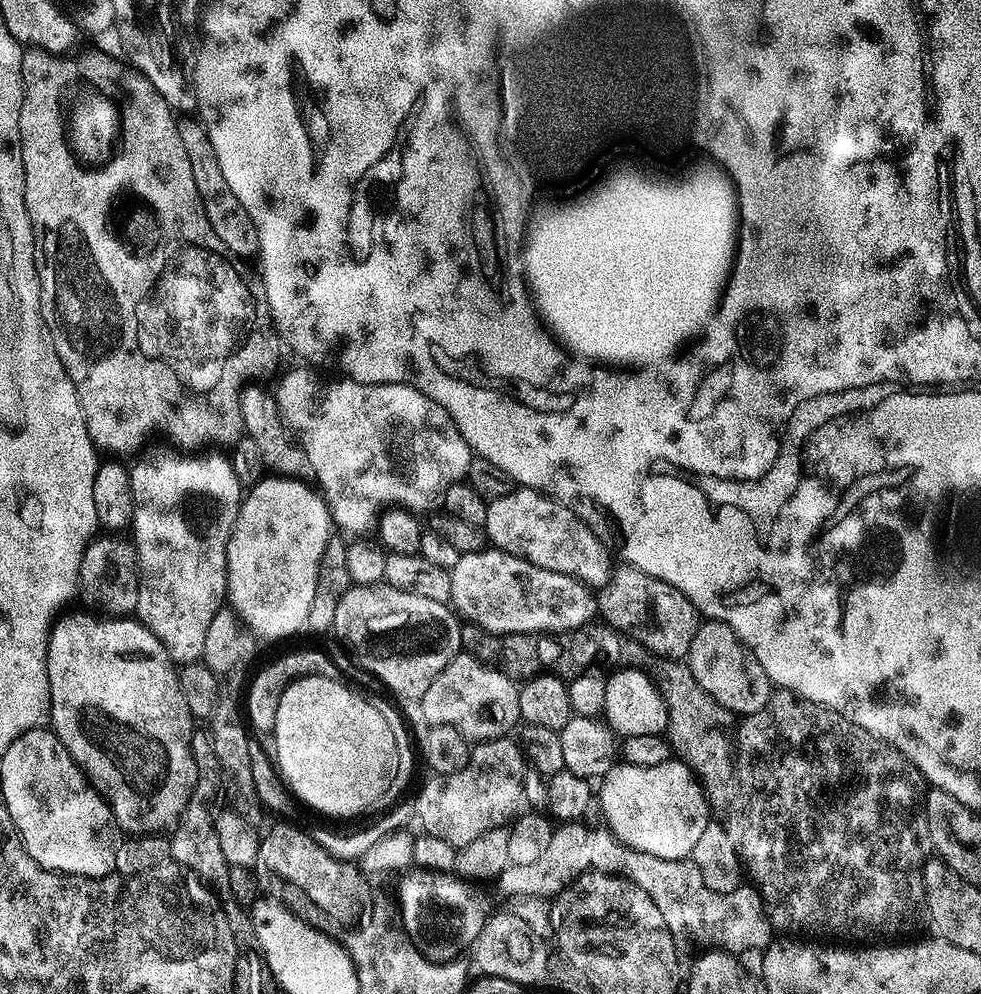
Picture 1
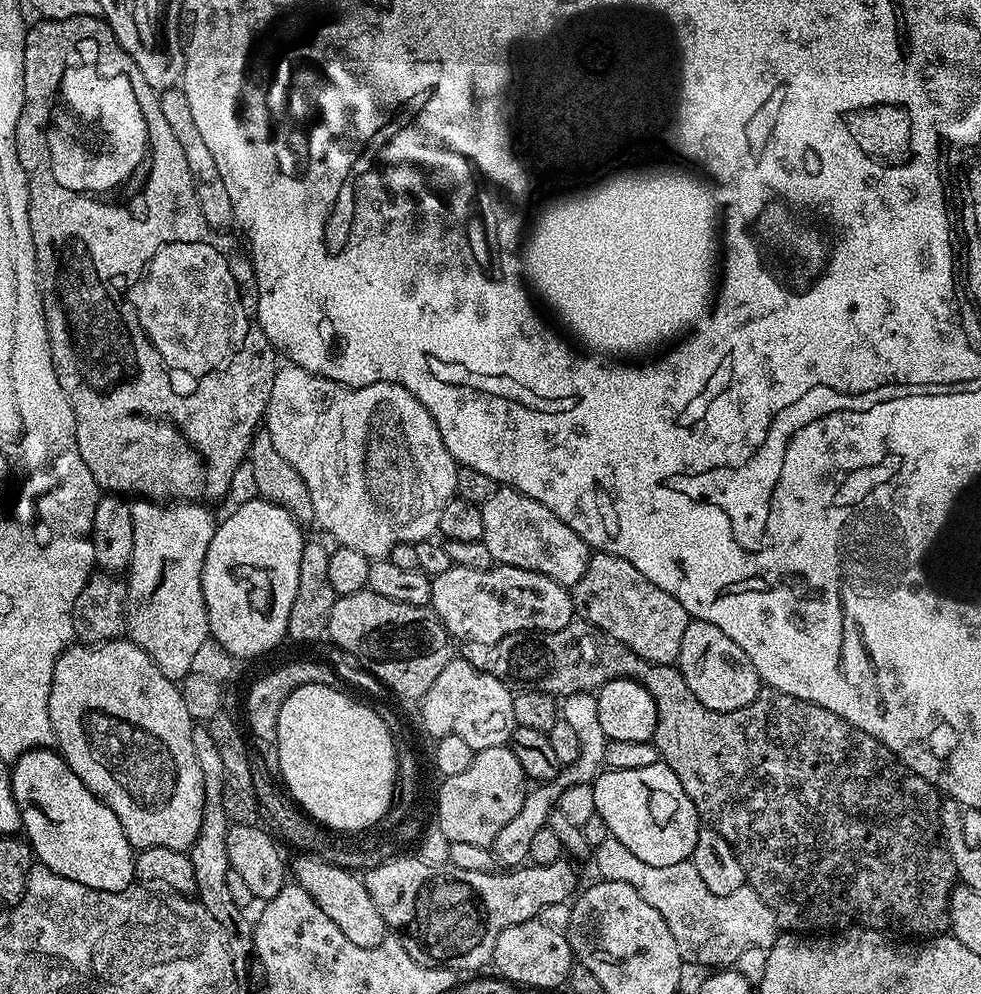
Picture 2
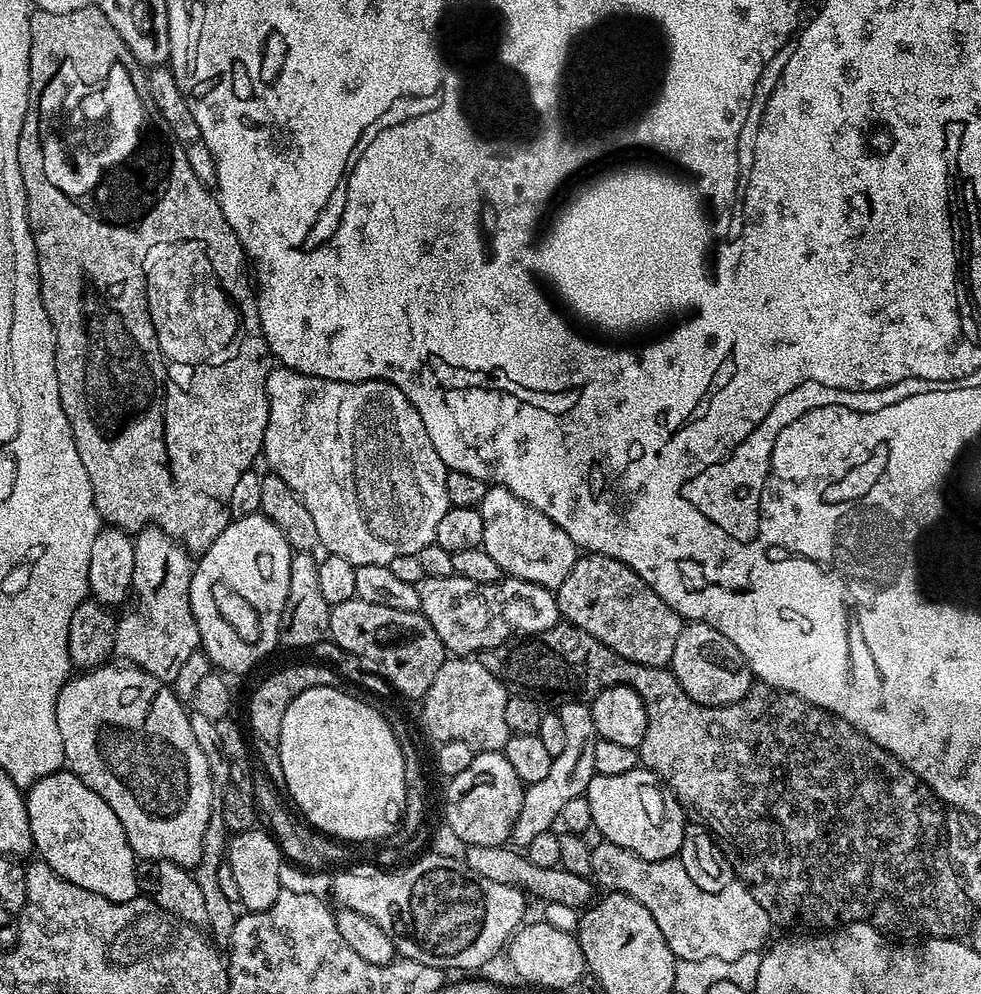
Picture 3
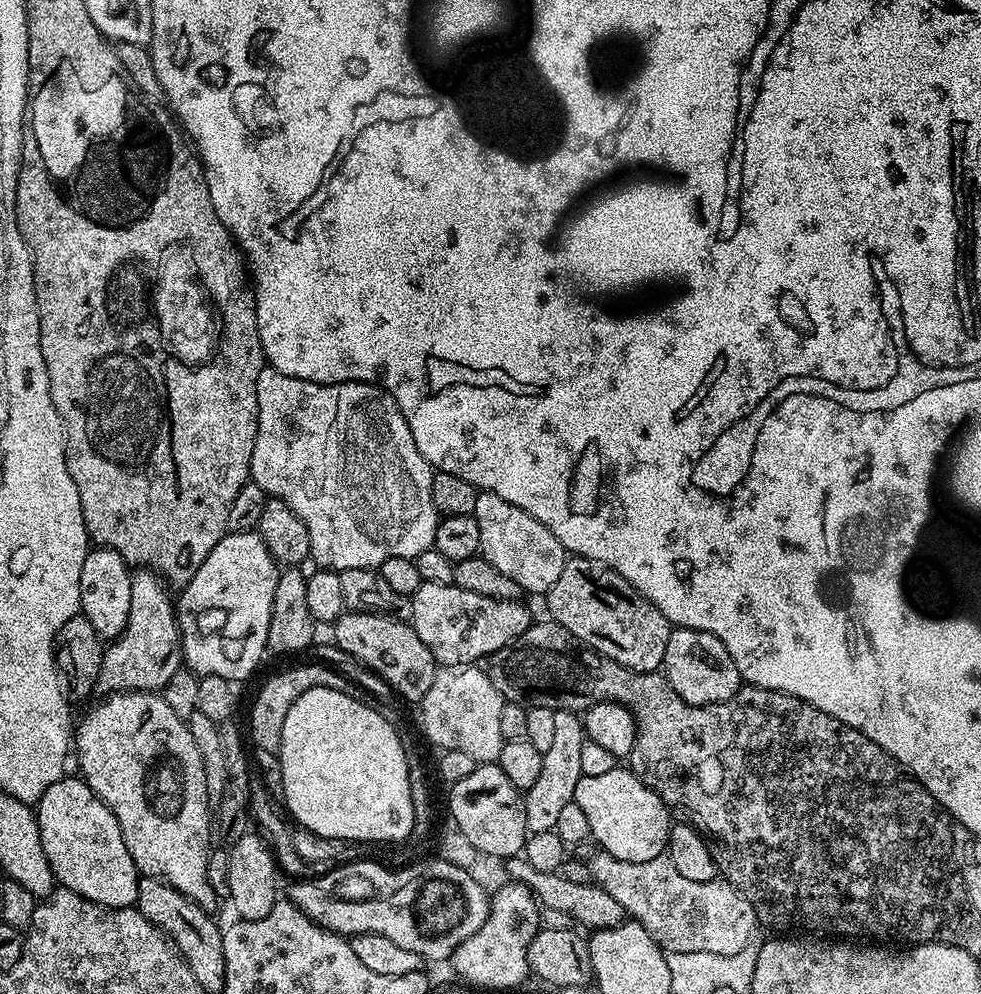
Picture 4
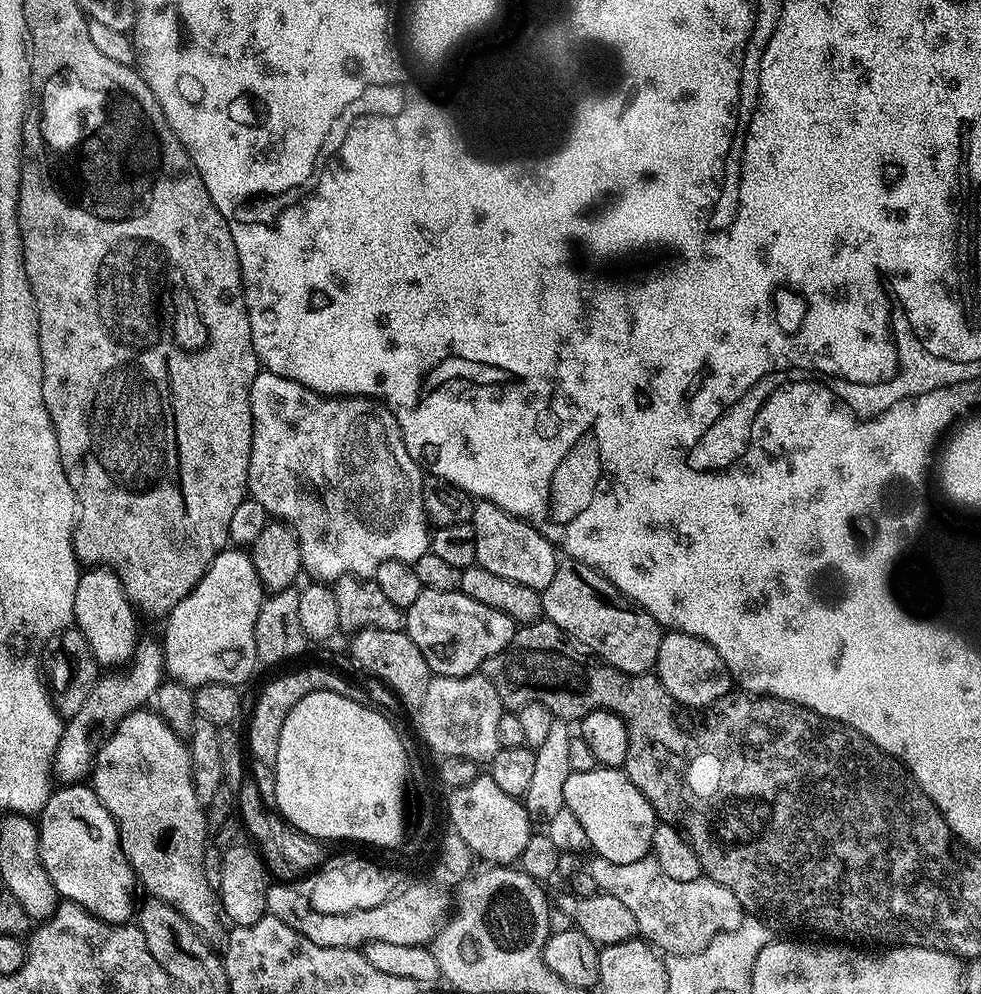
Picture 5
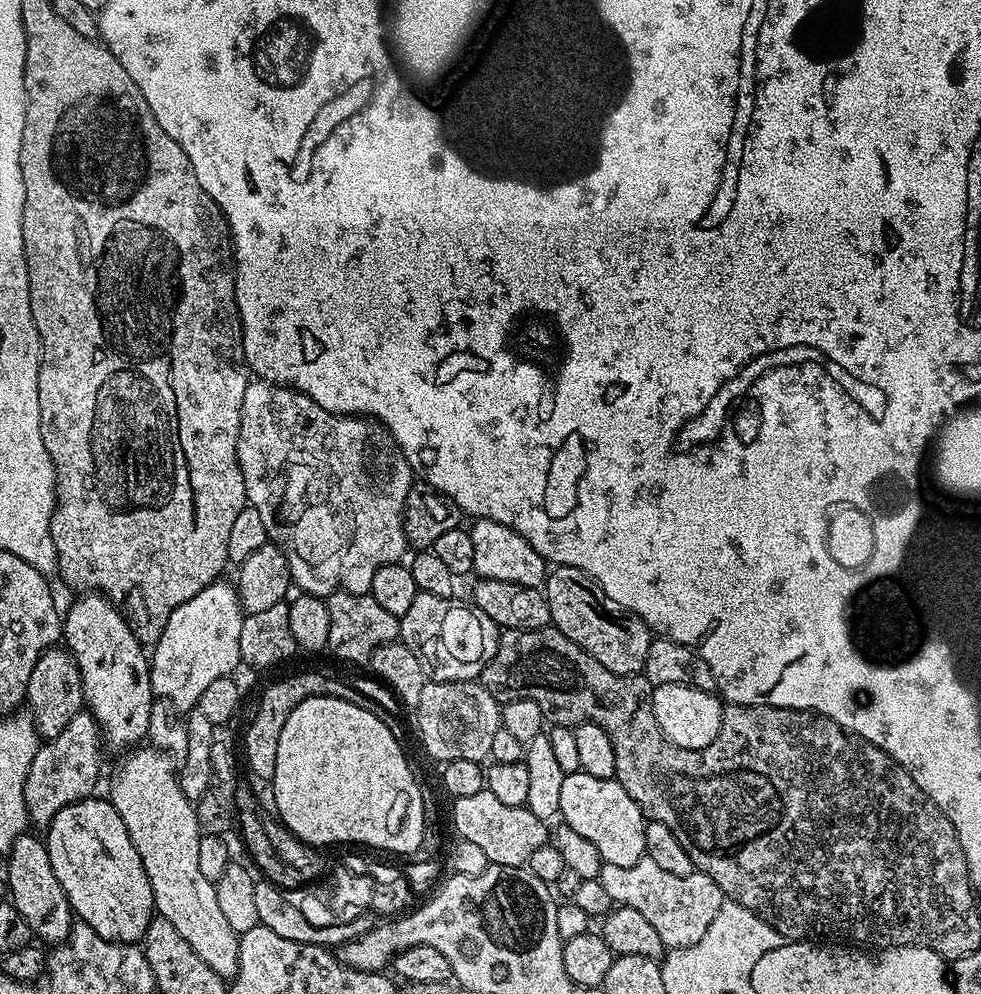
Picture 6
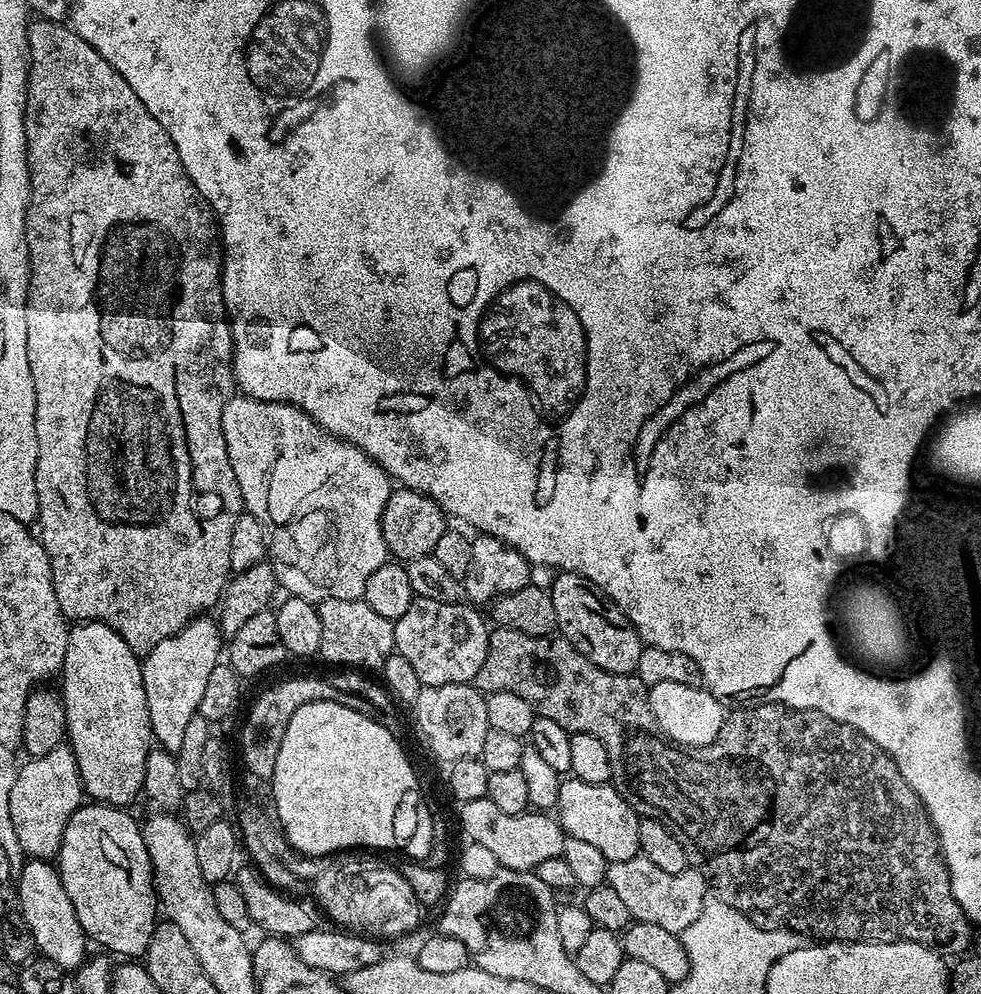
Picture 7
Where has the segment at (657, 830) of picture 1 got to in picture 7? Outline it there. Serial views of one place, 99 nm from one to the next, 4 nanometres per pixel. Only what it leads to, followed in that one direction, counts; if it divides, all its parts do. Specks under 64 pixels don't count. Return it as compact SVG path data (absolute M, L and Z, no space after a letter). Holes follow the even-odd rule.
M575 778L565 779L560 785L556 808L560 827L565 833L574 838L582 838L582 842L590 842L597 850L602 850L609 862L626 862L639 853L638 826L641 817L636 815L635 810L611 783L591 784Z

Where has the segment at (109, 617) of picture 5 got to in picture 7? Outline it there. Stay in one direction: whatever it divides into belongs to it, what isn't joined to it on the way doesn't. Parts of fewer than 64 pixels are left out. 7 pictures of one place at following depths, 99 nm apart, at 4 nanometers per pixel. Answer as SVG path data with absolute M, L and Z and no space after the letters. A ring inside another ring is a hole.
M97 620L80 622L68 633L66 658L64 659L64 666L62 669L62 677L63 676L64 688L62 687L62 695L64 698L64 709L66 710L66 722L68 723L66 740L72 749L74 758L78 762L78 774L80 775L81 782L84 783L85 793L87 793L93 801L101 804L128 806L128 803L130 803L136 795L137 797L141 795L144 787L144 771L146 770L147 754L154 744L152 727L150 726L150 710L146 706L146 690L144 689L144 683L142 682L141 657L134 650L130 650L130 646L126 646L124 639L110 626L106 626Z

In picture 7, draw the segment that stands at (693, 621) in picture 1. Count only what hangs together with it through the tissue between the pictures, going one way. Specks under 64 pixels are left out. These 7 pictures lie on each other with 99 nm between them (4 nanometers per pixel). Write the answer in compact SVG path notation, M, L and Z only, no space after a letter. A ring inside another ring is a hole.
M560 572L557 580L550 584L554 602L556 632L570 641L594 666L607 672L623 676L635 673L642 641L636 627L628 621L626 614L590 578L582 578L573 572Z

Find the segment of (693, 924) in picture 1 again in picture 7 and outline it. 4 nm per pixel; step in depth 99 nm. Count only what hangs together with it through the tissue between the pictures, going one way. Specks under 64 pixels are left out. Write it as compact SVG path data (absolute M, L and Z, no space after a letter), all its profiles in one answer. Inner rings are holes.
M639 854L626 862L611 861L606 884L622 898L633 921L654 922L654 926L662 926L662 930L677 934L684 932L686 926L690 926L690 922L698 918L706 899L706 881L699 872L685 870L670 874L654 866L650 858Z

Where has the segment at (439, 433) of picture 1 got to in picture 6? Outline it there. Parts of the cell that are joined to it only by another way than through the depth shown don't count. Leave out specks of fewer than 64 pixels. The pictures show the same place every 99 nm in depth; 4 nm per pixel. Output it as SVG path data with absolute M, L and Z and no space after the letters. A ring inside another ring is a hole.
M256 378L248 383L246 398L242 398L240 429L236 435L234 459L238 462L240 477L244 480L247 503L254 510L258 510L263 524L266 525L269 541L282 550L290 566L293 585L301 593L326 598L331 592L341 588L354 594L368 594L372 590L374 574L383 564L395 564L405 559L404 551L409 551L410 545L404 536L404 503L406 494L410 494L410 490L414 487L414 473L406 462L404 452L396 445L395 438L380 421L367 416L335 416L332 412L322 410L318 402L314 402L295 388L285 388L282 384L272 384L269 380Z

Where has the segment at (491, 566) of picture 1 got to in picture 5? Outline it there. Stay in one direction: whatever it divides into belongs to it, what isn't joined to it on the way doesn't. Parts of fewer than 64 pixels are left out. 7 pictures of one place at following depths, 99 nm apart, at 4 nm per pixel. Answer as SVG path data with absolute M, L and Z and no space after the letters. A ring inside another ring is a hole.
M421 588L418 599L406 609L406 631L408 636L422 650L422 658L426 658L426 666L437 676L470 676L479 673L485 662L498 650L502 650L510 642L518 625L506 614L498 610L490 610L490 606L482 606L482 602L474 602L474 598L466 598L459 590L430 590Z

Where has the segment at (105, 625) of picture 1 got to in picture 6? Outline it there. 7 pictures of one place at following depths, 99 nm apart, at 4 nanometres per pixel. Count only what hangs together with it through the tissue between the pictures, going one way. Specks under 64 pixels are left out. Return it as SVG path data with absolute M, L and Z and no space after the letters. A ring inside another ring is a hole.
M137 746L125 756L128 757L112 776L110 799L130 834L130 842L134 842L134 850L138 850L142 858L146 878L150 878L155 911L190 942L194 954L198 954L214 974L231 978L238 970L240 938L230 930L218 907L215 883L207 880L198 866L202 833L193 801L182 794L177 769L156 747Z

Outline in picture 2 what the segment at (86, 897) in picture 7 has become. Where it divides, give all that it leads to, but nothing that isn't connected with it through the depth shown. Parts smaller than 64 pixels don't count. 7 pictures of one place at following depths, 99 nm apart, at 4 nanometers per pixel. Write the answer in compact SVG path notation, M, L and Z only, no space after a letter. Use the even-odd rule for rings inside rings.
M51 747L37 748L18 757L11 765L12 793L20 811L20 823L35 859L45 864L54 874L62 874L62 878L70 878L74 882L82 882L82 886L90 886L94 890L107 892L125 892L133 887L136 876L134 849L122 830L122 822L103 804L74 770L65 762L59 751Z

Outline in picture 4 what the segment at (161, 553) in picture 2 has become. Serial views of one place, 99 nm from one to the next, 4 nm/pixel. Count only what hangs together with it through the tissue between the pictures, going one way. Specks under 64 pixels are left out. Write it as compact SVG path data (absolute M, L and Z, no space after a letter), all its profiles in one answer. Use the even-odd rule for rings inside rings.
M151 570L132 572L128 621L122 634L104 649L95 687L97 693L156 692L167 686L174 672L182 667L180 623L176 621L173 597L168 597L167 591L169 592L169 589L155 572Z

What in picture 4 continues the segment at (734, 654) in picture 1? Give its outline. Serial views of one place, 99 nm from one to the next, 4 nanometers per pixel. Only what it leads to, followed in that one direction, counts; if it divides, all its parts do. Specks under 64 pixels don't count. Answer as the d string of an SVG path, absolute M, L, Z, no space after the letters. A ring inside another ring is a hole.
M673 627L670 642L666 642L662 675L670 682L670 686L674 686L682 702L690 702L694 706L724 703L734 698L734 694L742 687L738 666L734 666L730 650L726 650L726 646L722 646L714 634L693 628Z

